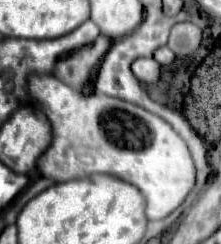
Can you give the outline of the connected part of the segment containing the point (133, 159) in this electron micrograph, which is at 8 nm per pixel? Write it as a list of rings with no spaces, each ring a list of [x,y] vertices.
[[[31,76],[29,94],[53,126],[53,144],[37,164],[43,176],[55,182],[97,172],[119,176],[143,192],[149,220],[169,216],[193,190],[195,166],[191,152],[185,140],[163,118],[119,98],[81,94],[55,76]]]

